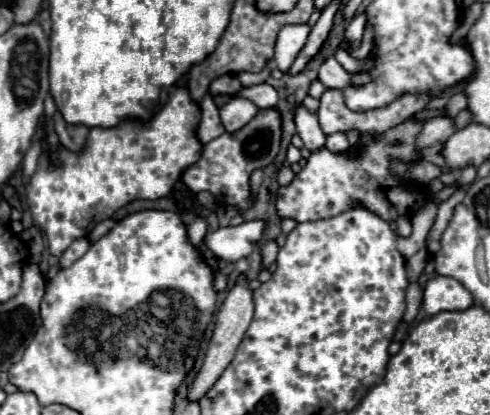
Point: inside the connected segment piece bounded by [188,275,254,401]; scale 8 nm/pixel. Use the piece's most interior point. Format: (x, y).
(235, 315)

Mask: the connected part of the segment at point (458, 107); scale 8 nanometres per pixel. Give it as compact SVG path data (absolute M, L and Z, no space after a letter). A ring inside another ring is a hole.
M456 93L456 95L448 101L444 113L448 113L450 117L456 117L458 111L462 111L466 105L468 105L468 97L464 97L464 93Z

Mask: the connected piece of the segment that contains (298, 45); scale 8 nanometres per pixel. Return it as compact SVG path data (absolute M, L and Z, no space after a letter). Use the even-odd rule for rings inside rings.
M308 23L286 25L278 33L276 49L274 49L274 65L282 73L288 73L292 61L296 59L296 55L300 53L300 49L304 47L304 43L308 39L308 33L310 33L310 25Z

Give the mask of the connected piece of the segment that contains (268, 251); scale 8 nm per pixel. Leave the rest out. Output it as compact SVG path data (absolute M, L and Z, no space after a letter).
M268 241L264 247L262 247L262 255L264 255L264 267L268 267L270 263L276 261L276 255L278 255L278 245L274 241Z

